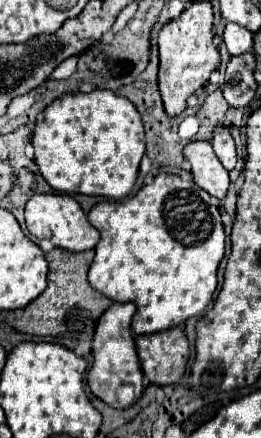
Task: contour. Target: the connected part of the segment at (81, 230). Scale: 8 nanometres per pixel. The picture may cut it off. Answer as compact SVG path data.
M60 193L32 195L30 201L26 203L26 227L30 235L38 239L50 239L56 247L62 247L74 253L94 249L100 239L100 233L88 223L82 207L70 195L60 195Z

